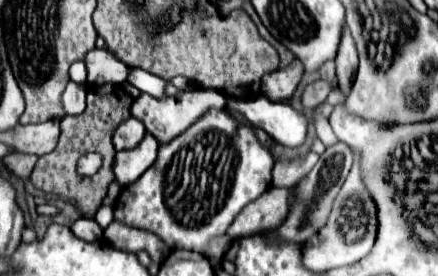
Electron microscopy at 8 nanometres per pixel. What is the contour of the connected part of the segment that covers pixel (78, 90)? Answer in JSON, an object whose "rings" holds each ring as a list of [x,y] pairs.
{"rings":[[[69,82],[63,92],[63,108],[66,115],[82,114],[86,108],[87,88],[83,84]]]}

